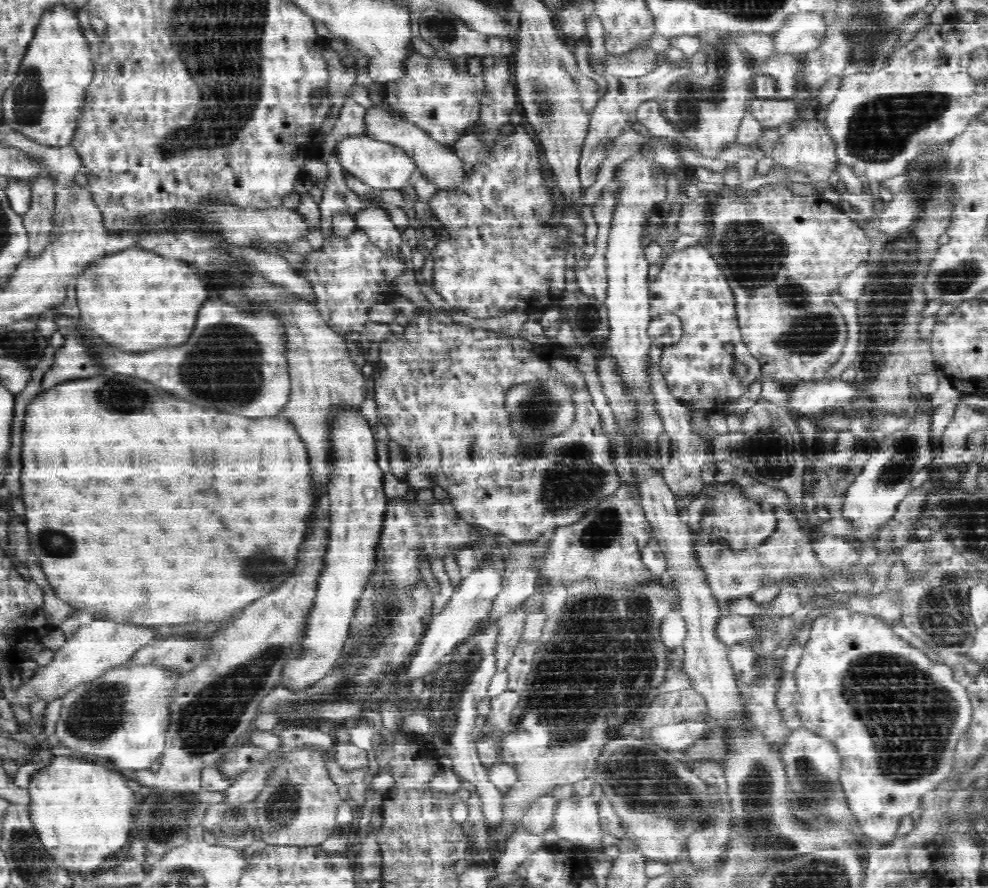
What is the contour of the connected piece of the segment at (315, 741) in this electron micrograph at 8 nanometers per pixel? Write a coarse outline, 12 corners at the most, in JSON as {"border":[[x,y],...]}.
{"border":[[287,726],[279,734],[282,750],[314,745],[330,750],[335,739],[313,726]]}

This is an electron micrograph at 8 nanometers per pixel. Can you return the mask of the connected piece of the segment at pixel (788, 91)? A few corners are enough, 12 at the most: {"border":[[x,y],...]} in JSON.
{"border":[[770,54],[751,62],[755,75],[775,80],[778,99],[794,100],[800,64],[796,55]]}

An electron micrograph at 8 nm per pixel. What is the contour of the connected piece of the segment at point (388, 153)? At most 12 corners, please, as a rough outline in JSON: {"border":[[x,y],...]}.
{"border":[[366,135],[338,143],[342,169],[377,192],[404,189],[417,158]]}

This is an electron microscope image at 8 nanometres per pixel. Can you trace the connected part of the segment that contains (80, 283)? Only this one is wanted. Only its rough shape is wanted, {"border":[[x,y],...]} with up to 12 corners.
{"border":[[126,248],[77,276],[82,320],[138,352],[180,346],[208,300],[180,260]]}

